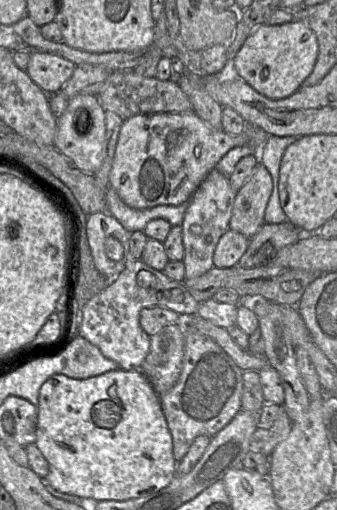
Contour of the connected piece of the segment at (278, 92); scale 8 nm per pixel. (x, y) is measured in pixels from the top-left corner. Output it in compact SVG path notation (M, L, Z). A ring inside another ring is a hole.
M302 20L257 27L235 55L231 70L261 95L272 99L285 99L302 87L312 73L318 56L315 33Z

